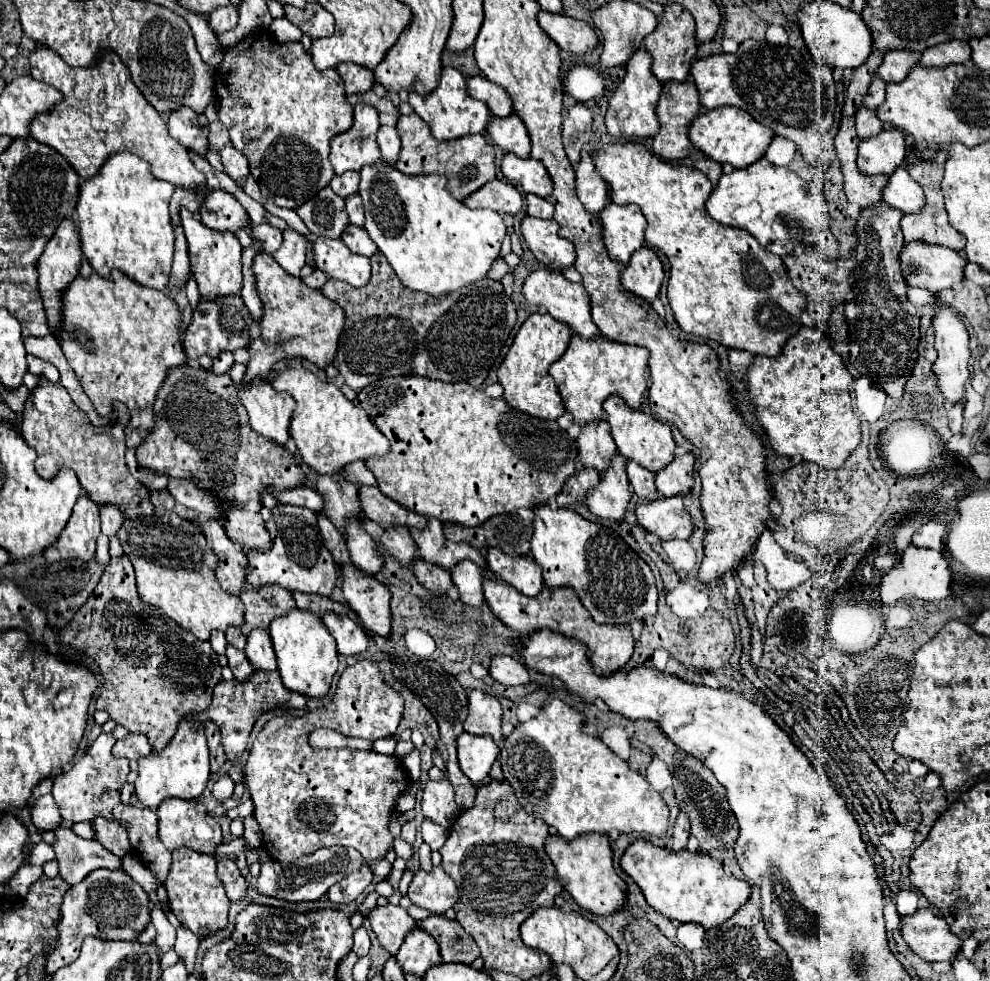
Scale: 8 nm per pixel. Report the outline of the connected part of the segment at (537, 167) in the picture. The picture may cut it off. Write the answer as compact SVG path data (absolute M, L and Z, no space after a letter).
M505 154L501 162L501 172L511 184L521 186L523 192L531 192L545 198L553 190L553 182L549 174L545 174L545 166L531 156L519 158L515 154Z

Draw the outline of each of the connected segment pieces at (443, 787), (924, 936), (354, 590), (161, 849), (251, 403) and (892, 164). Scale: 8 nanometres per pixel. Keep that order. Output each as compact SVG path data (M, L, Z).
M428 780L423 787L423 800L421 810L425 818L449 828L451 822L459 816L459 808L455 806L455 794L451 782L445 780Z
M919 908L911 916L901 916L899 932L907 946L927 962L951 960L961 946L961 940L949 932L947 922L929 908Z
M343 564L337 566L337 570L343 578L341 590L347 606L357 614L361 626L365 630L371 630L373 634L387 636L391 630L391 592L387 590L387 586L359 570L355 564Z
M115 806L115 818L127 824L131 854L147 868L151 868L163 882L169 874L171 852L159 842L157 836L157 814L149 808L137 806Z
M269 380L239 388L239 398L247 408L251 428L271 442L285 446L289 440L289 422L295 410L295 400L275 392L269 386Z
M881 130L881 134L859 142L857 168L865 176L893 174L905 158L905 134L901 130Z

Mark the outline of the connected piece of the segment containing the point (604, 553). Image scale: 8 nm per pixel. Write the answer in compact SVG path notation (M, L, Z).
M539 504L533 508L533 514L531 554L543 568L545 586L573 586L583 606L599 624L627 624L631 618L645 620L653 614L653 608L657 608L653 572L615 530L605 530L601 524L589 522L569 508L551 510L547 504Z

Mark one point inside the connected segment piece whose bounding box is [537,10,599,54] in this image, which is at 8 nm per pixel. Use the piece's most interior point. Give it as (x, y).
(571, 35)

